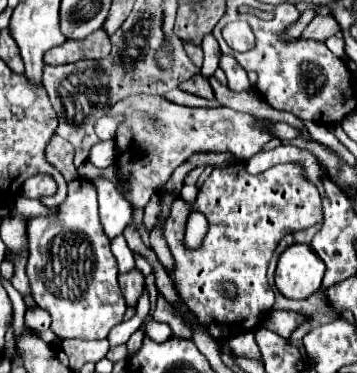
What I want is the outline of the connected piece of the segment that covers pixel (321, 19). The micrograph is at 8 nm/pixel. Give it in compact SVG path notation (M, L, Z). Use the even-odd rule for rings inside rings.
M316 16L306 30L302 32L304 40L318 40L318 42L326 42L330 36L334 36L340 30L338 22L332 16Z

